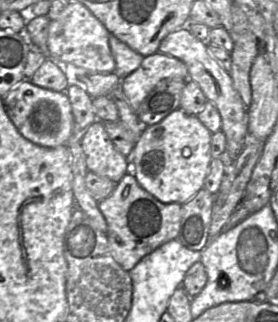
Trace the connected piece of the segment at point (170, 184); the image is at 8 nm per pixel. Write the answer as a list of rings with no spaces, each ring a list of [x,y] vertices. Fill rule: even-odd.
[[[177,108],[162,121],[144,129],[129,156],[127,173],[135,176],[139,185],[162,203],[184,204],[204,187],[204,180],[212,160],[212,133],[202,124],[198,117]]]

